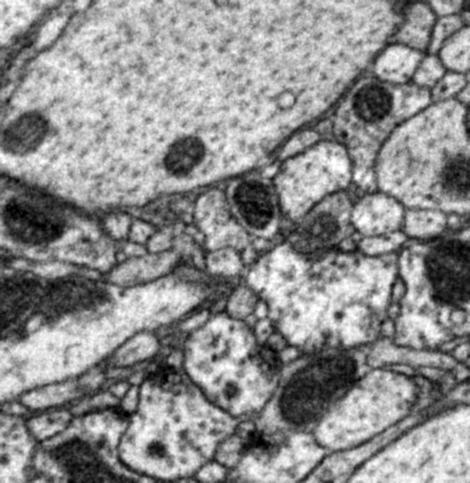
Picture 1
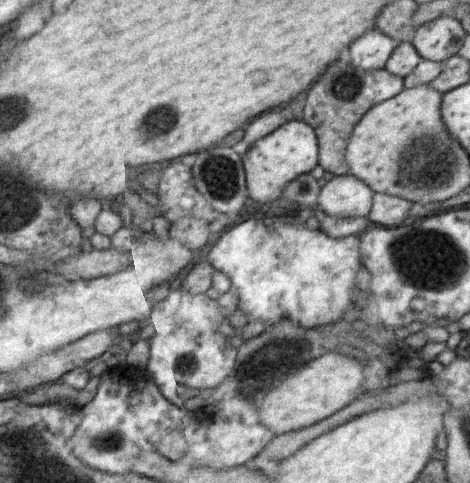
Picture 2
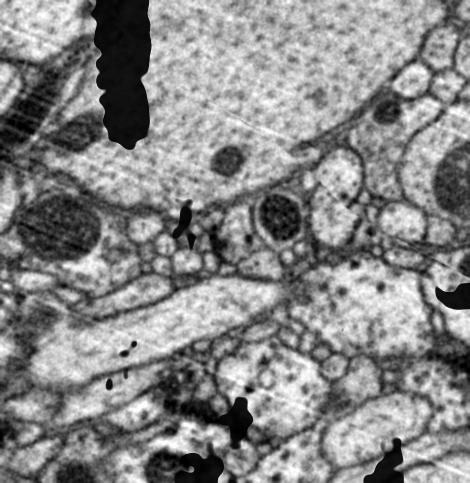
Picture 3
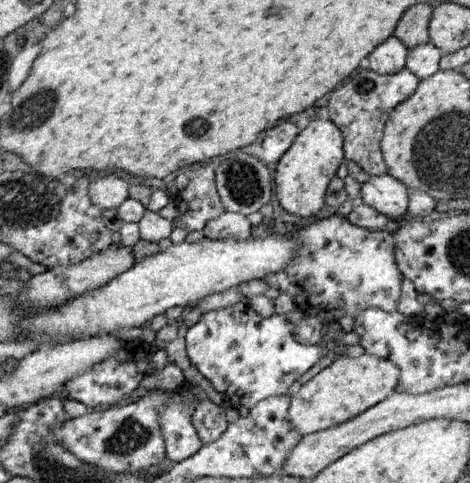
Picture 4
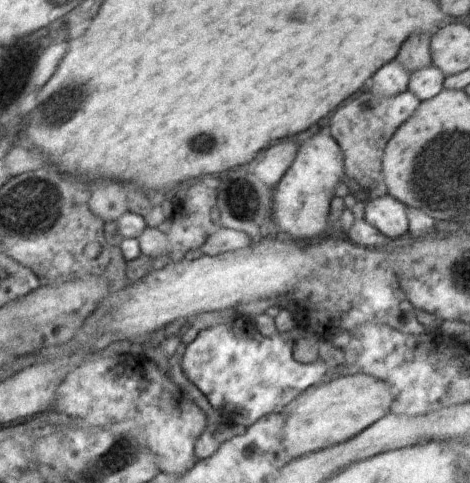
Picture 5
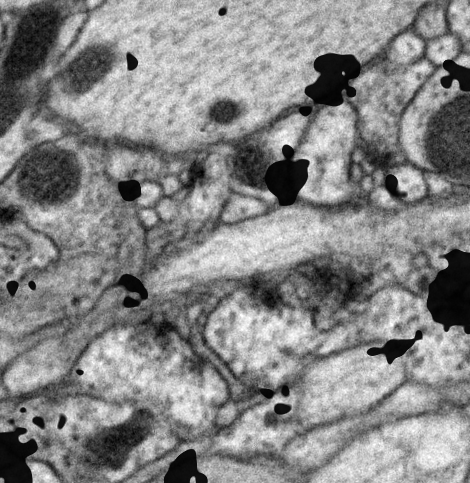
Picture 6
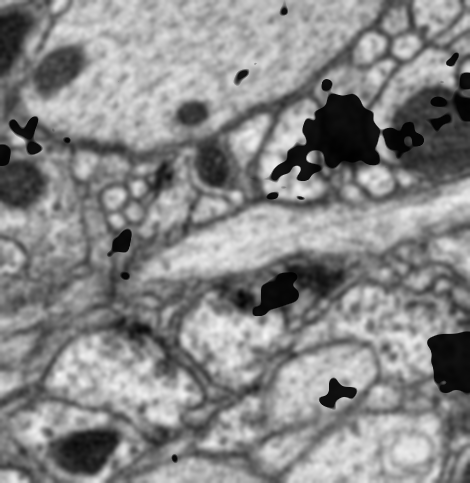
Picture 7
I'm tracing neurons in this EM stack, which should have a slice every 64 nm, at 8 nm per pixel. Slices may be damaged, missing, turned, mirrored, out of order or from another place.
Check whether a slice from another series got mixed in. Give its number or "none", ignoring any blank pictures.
none

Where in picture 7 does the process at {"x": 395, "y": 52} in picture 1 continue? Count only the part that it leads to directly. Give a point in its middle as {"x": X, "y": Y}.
{"x": 372, "y": 47}

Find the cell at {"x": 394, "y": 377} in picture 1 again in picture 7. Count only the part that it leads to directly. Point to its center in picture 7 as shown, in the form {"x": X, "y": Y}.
{"x": 313, "y": 388}

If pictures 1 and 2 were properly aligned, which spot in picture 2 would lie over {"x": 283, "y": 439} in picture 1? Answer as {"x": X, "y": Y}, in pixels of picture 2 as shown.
{"x": 235, "y": 416}

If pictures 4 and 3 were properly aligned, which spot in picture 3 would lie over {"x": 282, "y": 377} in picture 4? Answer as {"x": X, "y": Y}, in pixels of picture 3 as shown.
{"x": 310, "y": 412}

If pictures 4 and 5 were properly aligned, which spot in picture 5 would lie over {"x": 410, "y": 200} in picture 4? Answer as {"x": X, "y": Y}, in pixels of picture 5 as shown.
{"x": 412, "y": 220}

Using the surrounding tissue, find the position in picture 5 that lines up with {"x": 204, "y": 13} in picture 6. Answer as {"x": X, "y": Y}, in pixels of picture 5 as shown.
{"x": 187, "y": 45}

